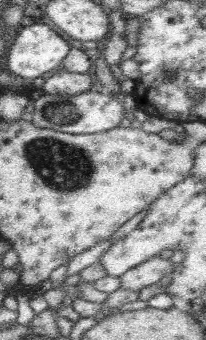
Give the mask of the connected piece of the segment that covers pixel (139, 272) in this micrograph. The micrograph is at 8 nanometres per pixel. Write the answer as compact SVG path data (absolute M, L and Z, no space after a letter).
M160 256L147 259L145 263L131 267L126 275L119 276L121 279L120 288L140 292L141 289L163 279L165 275L173 273L174 269L175 266L170 259L163 259Z

